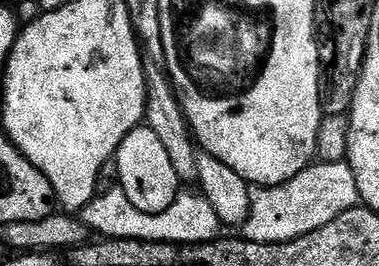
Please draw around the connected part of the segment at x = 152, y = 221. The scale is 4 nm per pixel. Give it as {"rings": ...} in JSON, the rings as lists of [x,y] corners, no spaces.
{"rings":[[[113,186],[110,190],[104,191],[92,198],[89,205],[80,211],[80,221],[92,233],[96,233],[100,237],[107,238],[123,238],[123,239],[139,239],[139,240],[157,240],[158,243],[181,243],[181,242],[212,242],[215,238],[220,237],[221,223],[217,212],[213,212],[213,208],[209,204],[209,200],[204,198],[202,193],[182,195],[181,206],[183,202],[183,234],[173,234],[173,208],[166,209],[165,212],[157,214],[143,213],[139,209],[135,209],[133,204],[129,202],[129,198],[125,195],[122,187]]]}

